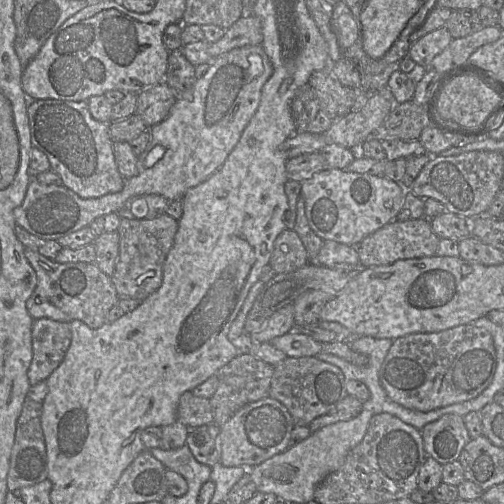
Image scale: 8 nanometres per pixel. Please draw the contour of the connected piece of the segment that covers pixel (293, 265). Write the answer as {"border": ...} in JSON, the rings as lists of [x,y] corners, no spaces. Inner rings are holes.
{"border":[[[283,230],[275,240],[269,264],[276,274],[294,271],[305,266],[307,251],[294,230]]]}

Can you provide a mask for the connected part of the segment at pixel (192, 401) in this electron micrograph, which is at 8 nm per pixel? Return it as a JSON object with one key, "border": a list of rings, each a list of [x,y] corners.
{"border":[[[192,391],[184,392],[178,402],[177,420],[189,429],[214,422],[210,400],[197,397]]]}

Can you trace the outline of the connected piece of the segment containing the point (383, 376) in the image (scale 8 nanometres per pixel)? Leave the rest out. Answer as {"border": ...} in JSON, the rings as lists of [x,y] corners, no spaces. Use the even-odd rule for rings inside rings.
{"border":[[[469,323],[440,332],[413,333],[394,339],[380,369],[380,383],[392,401],[405,408],[427,412],[476,398],[491,384],[496,367],[492,335]]]}

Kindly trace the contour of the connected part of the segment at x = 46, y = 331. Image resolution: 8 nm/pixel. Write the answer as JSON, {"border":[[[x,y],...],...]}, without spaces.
{"border":[[[50,318],[34,320],[32,326],[33,358],[28,369],[31,386],[46,381],[63,361],[71,343],[71,327],[68,322]]]}

